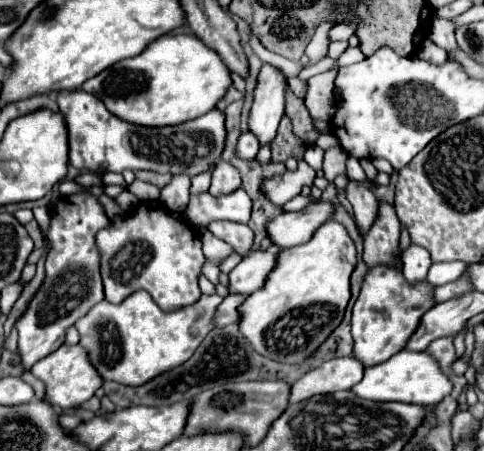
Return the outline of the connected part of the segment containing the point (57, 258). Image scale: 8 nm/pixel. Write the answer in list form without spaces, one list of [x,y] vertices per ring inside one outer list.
[[[74,193],[50,211],[52,221],[46,239],[52,243],[52,251],[46,257],[46,279],[38,289],[36,297],[28,305],[26,313],[18,319],[18,355],[24,371],[30,371],[36,361],[56,351],[64,343],[66,329],[74,325],[94,303],[104,299],[98,249],[94,235],[110,223],[102,205],[88,193]]]

